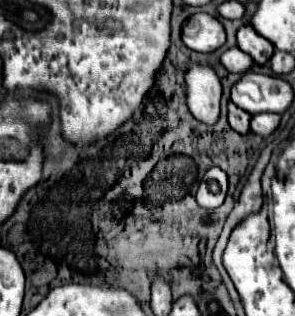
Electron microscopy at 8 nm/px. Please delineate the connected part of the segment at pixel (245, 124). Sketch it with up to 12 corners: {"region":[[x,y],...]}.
{"region":[[235,103],[227,105],[227,119],[237,133],[249,131],[251,115]]}

